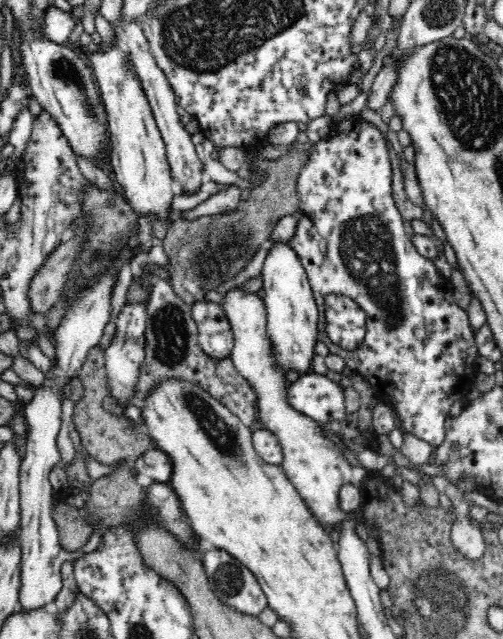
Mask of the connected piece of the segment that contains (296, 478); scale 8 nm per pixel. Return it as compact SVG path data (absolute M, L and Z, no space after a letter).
M233 290L227 292L223 300L223 309L234 334L234 347L229 357L238 372L252 386L256 396L259 396L259 400L255 400L256 408L259 408L259 420L273 432L282 446L284 457L280 466L320 524L335 526L339 522L344 522L347 512L341 510L337 501L341 486L347 483L363 485L365 469L351 466L345 456L335 448L335 444L321 434L313 419L289 405L287 384L283 384L285 369L276 366L276 362L273 361L272 342L268 330L265 329L264 300L259 296Z

